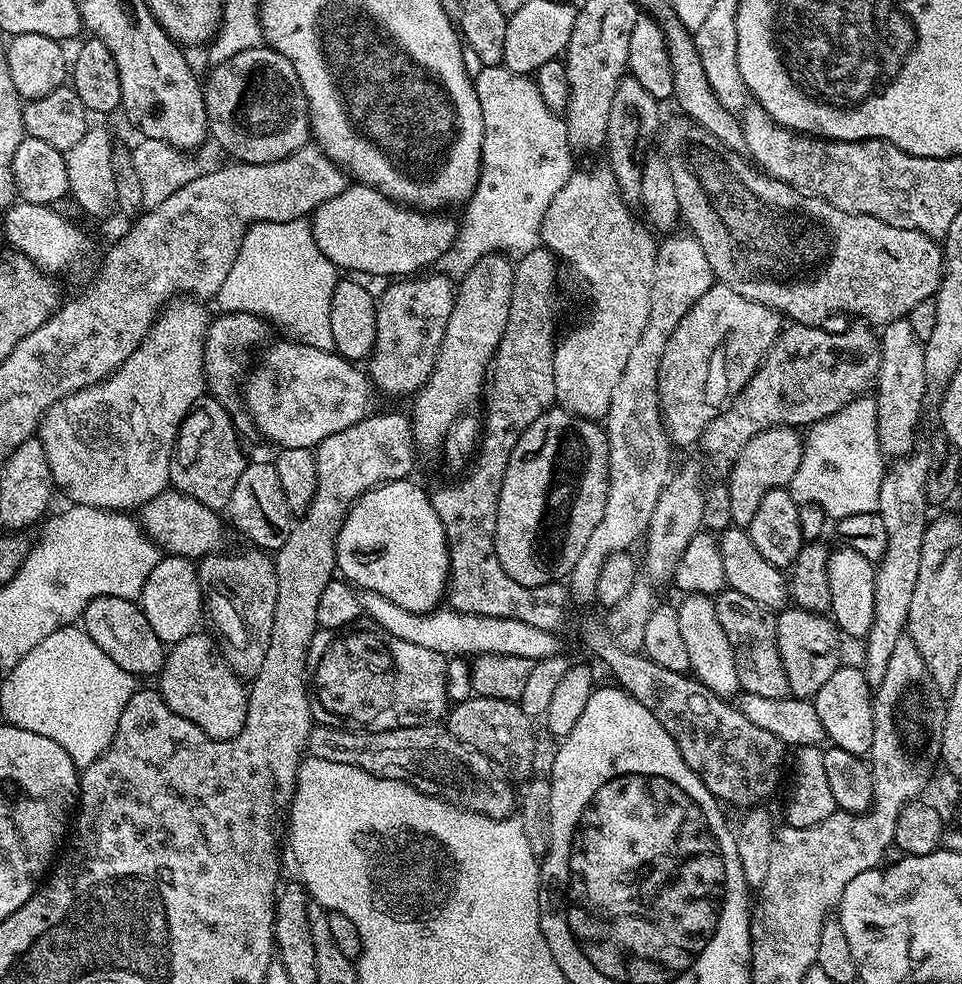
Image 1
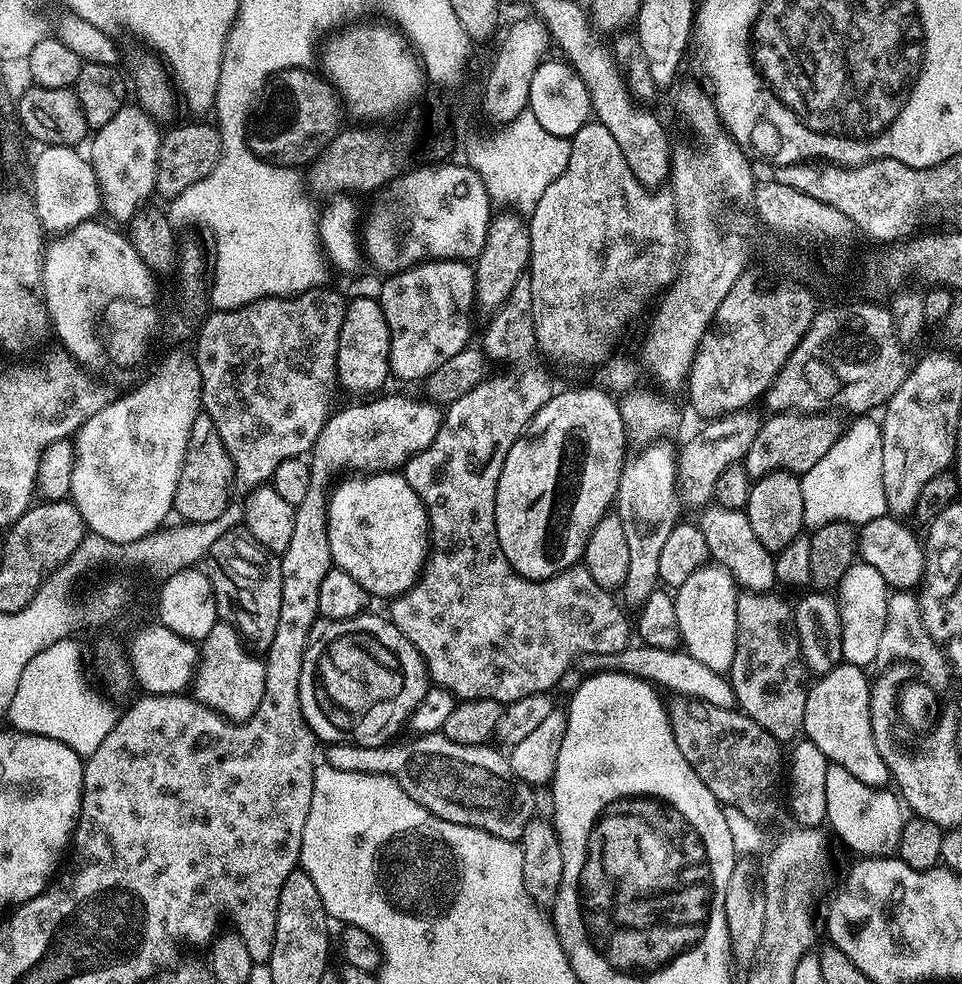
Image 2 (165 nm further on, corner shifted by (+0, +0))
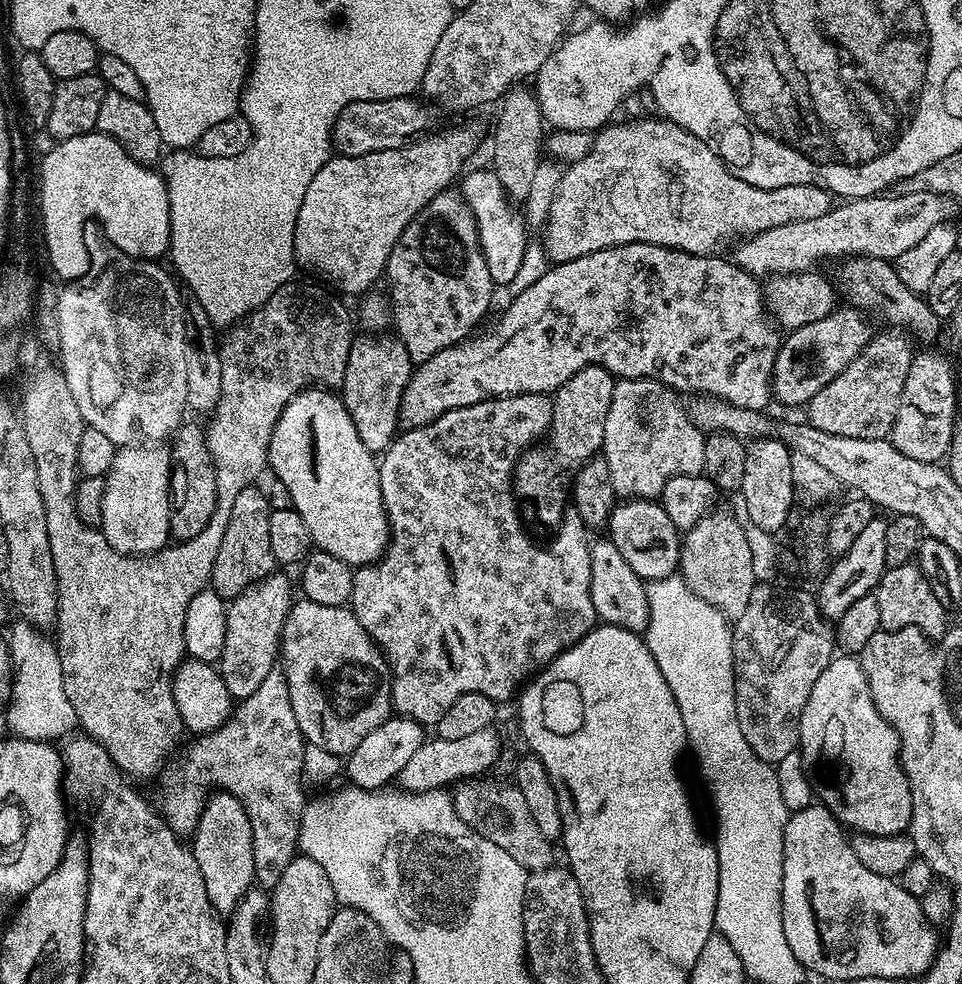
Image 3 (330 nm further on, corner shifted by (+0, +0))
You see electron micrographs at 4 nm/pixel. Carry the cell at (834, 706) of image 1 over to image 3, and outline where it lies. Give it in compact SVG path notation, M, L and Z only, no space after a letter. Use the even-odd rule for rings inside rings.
M837 654L818 674L810 698L806 698L806 710L800 719L798 751L814 777L814 788L819 803L829 808L845 829L866 836L898 836L909 831L912 822L912 795L910 782L900 761L900 739L890 722L878 714L866 674L859 659L852 654Z

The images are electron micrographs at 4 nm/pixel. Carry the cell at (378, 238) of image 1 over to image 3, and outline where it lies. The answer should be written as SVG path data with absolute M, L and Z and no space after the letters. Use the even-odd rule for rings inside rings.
M469 171L459 181L461 184L458 184L458 191L476 219L476 233L480 239L480 252L486 258L486 270L490 270L493 285L500 286L514 283L516 275L524 268L524 255L528 252L528 228L524 225L525 217L516 216L515 210L512 209L515 208L513 201L505 194L495 171L487 171Z

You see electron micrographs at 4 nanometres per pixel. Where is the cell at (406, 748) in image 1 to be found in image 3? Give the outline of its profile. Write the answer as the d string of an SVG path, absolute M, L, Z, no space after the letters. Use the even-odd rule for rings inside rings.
M468 778L457 783L451 793L456 816L466 822L478 834L490 838L494 846L502 846L510 858L514 858L528 872L540 872L543 868L553 867L553 841L548 840L534 823L532 808L526 806L524 793L517 790L515 783L495 784L488 778Z

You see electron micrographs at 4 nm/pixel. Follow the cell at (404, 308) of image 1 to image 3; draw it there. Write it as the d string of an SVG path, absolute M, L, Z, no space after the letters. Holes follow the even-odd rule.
M445 190L439 192L421 212L413 218L406 226L406 230L398 238L398 242L394 246L394 250L388 259L388 267L386 269L386 281L392 287L390 291L390 320L396 329L395 335L406 346L406 354L410 354L413 365L426 362L430 358L434 358L434 354L438 354L438 350L446 350L450 346L461 343L473 335L477 331L476 323L483 318L488 312L488 307L492 304L492 291L494 285L490 278L490 270L486 270L486 258L480 252L480 239L476 233L476 219L470 210L470 206L464 201L464 197L456 190Z

